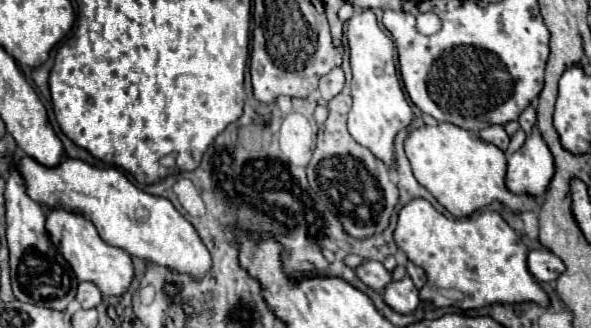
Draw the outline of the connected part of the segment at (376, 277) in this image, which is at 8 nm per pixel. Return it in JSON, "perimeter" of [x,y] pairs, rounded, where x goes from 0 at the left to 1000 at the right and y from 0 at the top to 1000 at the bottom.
{"perimeter":[[[618,796],[618,802],[611,802],[604,814],[604,838],[607,838],[607,851],[618,869],[624,869],[628,881],[635,881],[641,893],[665,857],[662,832],[641,796]]]}

